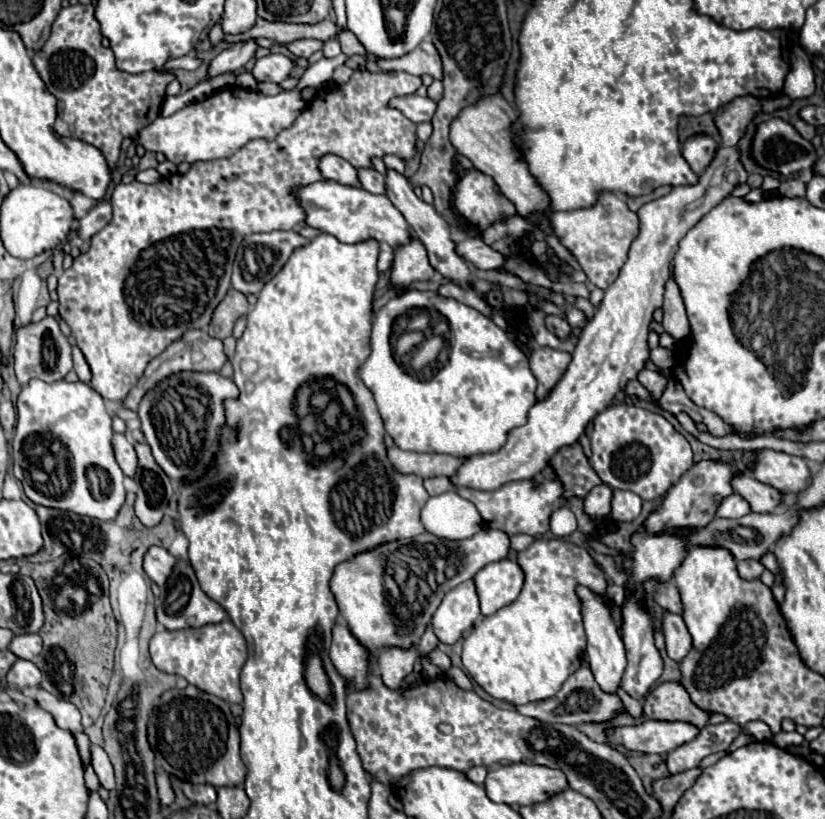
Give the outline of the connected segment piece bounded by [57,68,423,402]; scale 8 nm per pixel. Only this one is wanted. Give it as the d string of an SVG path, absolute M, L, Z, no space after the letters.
M367 68L363 70L355 70L353 76L349 78L347 84L341 84L339 88L331 88L331 90L321 90L315 94L315 100L309 102L309 106L305 108L305 112L295 120L295 124L289 130L279 132L279 136L271 142L267 140L253 140L249 142L245 148L241 148L241 152L235 152L231 158L225 160L211 160L211 162L201 162L201 164L191 164L187 174L173 174L163 178L157 184L141 184L137 180L133 180L131 184L119 184L113 194L111 194L111 206L113 206L113 218L111 222L91 238L91 248L73 260L73 266L69 270L65 270L59 276L59 286L57 286L57 294L59 294L59 316L69 324L71 328L71 336L75 338L75 344L79 346L79 350L83 352L87 364L91 364L91 388L101 394L107 400L113 402L123 402L129 394L129 390L137 384L137 380L143 376L145 366L159 356L173 340L177 340L177 336L181 336L181 332L189 330L189 328L201 328L207 330L207 324L211 320L213 310L217 308L217 304L223 300L223 296L227 294L227 290L231 288L231 266L233 266L233 256L237 252L239 242L253 232L273 232L273 230L293 230L297 224L301 224L305 220L305 210L297 198L297 190L303 186L309 186L313 182L323 180L321 170L319 170L319 160L325 154L335 154L343 160L349 160L349 164L353 164L355 168L373 168L373 158L383 158L387 154L399 156L401 160L409 162L415 152L417 152L417 124L411 122L403 112L399 112L397 108L391 108L391 98L395 96L409 96L415 94L417 88L421 86L421 78L419 76L411 76L407 72L371 72Z

